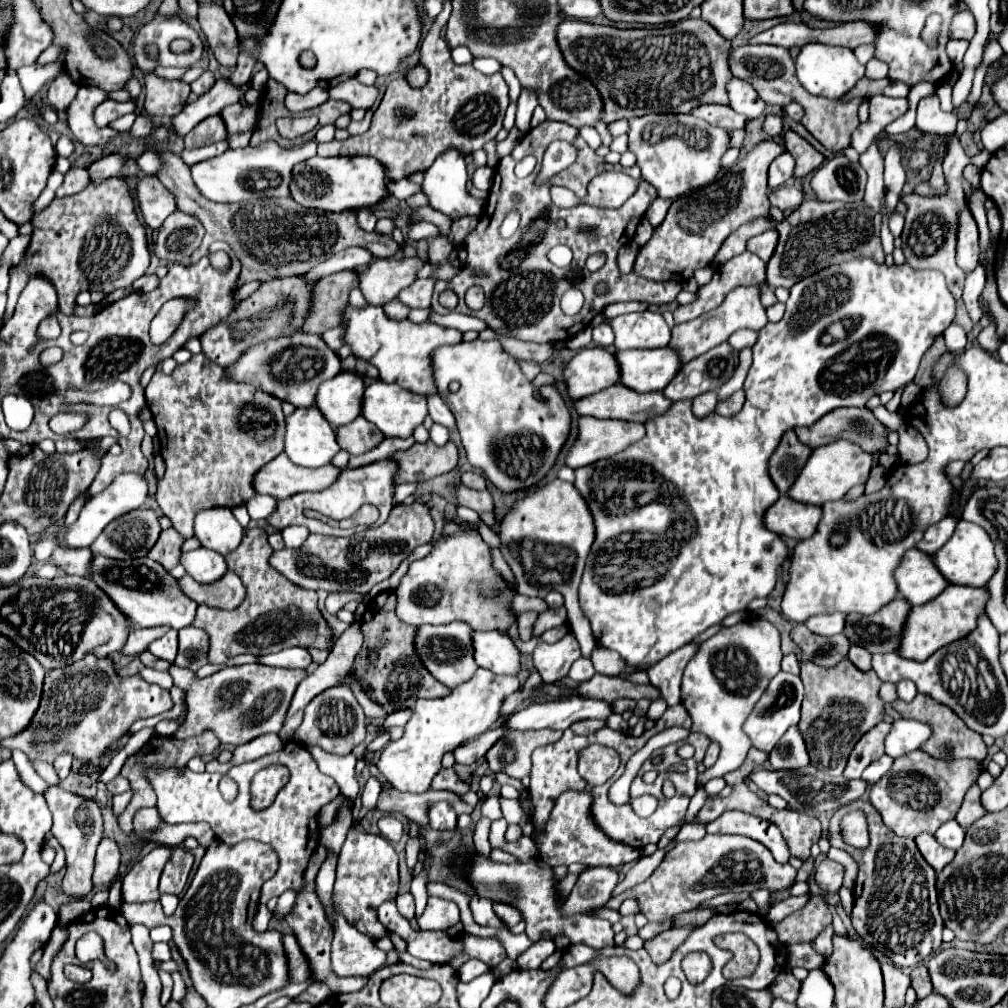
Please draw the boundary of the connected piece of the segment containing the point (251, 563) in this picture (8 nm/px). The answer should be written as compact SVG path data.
M252 528L244 532L242 544L234 550L234 554L226 556L228 568L232 572L244 572L242 582L246 586L246 600L240 608L232 610L232 612L220 612L216 608L210 606L198 606L198 614L194 618L194 626L202 628L208 632L210 636L210 650L208 650L208 662L210 664L224 664L230 658L238 656L238 654L256 654L256 656L264 656L264 654L272 654L284 648L292 648L292 646L302 646L302 648L326 648L330 650L330 632L326 626L326 620L322 618L320 610L318 610L318 596L312 590L302 590L296 584L288 582L276 568L270 566L268 558L272 556L272 546L268 544L268 534L262 528Z

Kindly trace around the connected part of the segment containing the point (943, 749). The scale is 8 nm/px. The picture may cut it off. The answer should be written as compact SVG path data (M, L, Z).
M916 694L916 698L912 702L904 702L904 700L894 700L892 708L896 712L900 712L902 718L912 718L918 722L924 722L932 728L934 736L922 746L922 750L926 750L932 756L940 756L940 758L974 758L974 760L984 760L986 758L986 744L982 742L982 736L976 734L974 730L970 730L968 726L964 726L964 722L960 722L960 718L956 716L956 712L952 712L948 706L934 702L928 694Z

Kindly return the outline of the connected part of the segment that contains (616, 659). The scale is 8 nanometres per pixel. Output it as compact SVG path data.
M596 646L592 650L592 656L590 656L594 668L598 674L604 674L604 676L614 676L614 674L620 674L624 670L624 662L622 658L616 654L616 652L610 652L606 650L604 646Z

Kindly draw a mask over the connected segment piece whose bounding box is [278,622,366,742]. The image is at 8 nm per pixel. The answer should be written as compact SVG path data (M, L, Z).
M352 622L352 624L338 636L338 640L336 640L332 652L328 654L326 662L322 662L322 664L320 664L308 678L304 678L304 680L300 682L300 686L296 688L296 694L294 694L294 698L292 698L292 706L290 706L290 710L288 710L288 722L284 722L284 730L280 730L280 734L278 734L284 742L292 740L294 732L296 732L298 726L302 724L304 708L308 706L308 702L312 702L314 696L322 694L324 690L328 690L328 688L332 688L332 686L348 686L348 682L346 682L344 678L348 678L350 682L358 684L358 686L366 692L366 688L362 686L362 680L360 680L360 678L356 676L356 672L354 672L354 660L356 660L356 654L360 652L360 648L362 648L362 630L360 630L360 622Z

